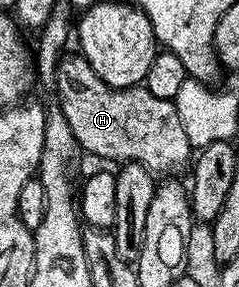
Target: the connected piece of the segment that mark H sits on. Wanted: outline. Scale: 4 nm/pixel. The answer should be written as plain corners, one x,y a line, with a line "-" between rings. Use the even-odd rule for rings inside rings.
67,59
58,62
57,83
60,105
79,148
98,159
111,159
114,165
139,163
162,177
173,176
191,162
188,133
184,133
184,121
180,121
173,99
156,97
144,85
113,87
96,77
96,69
70,67

